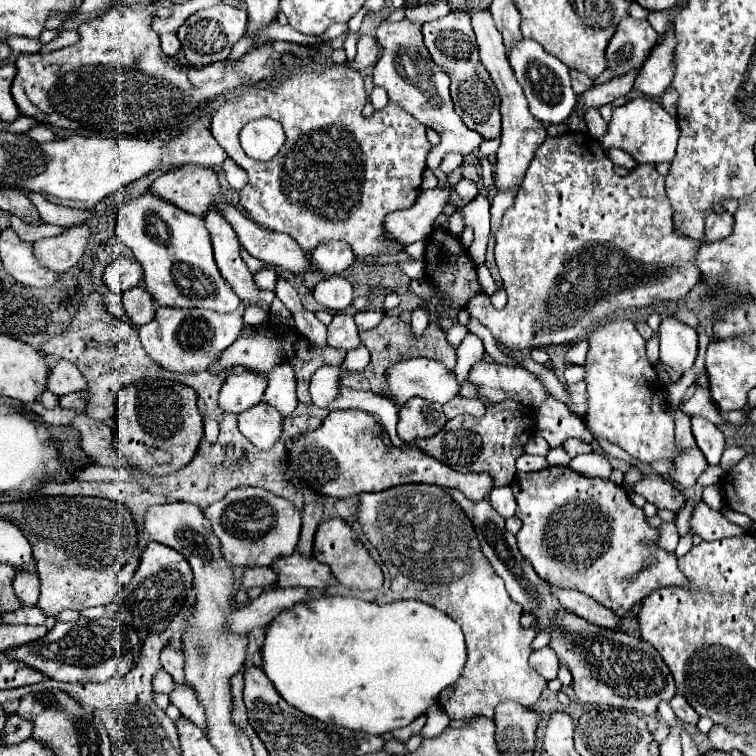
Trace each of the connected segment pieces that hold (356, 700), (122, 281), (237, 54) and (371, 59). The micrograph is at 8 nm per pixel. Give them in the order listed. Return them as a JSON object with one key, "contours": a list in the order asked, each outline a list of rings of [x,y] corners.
{"contours":[[[[352,596],[308,598],[280,612],[268,624],[262,644],[262,670],[288,704],[316,720],[378,736],[424,714],[438,692],[460,676],[464,660],[466,644],[458,624],[448,614],[418,600],[376,604]]],[[[118,256],[104,270],[102,282],[112,292],[122,294],[122,292],[126,292],[126,290],[130,290],[142,282],[142,266],[136,260],[130,260],[126,256]]],[[[242,38],[242,40],[238,40],[238,42],[234,44],[234,48],[232,48],[232,52],[230,52],[230,56],[228,56],[226,60],[238,60],[238,58],[242,58],[248,50],[252,50],[250,38]]],[[[360,36],[358,40],[358,52],[354,56],[352,62],[346,62],[348,68],[354,68],[354,70],[366,70],[370,68],[378,58],[378,44],[372,36]]]]}

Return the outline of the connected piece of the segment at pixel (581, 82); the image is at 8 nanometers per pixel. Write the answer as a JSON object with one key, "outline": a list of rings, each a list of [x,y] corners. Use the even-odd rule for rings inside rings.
{"outline":[[[570,70],[570,78],[572,78],[572,90],[578,94],[578,92],[586,92],[590,86],[592,86],[592,80],[578,72],[578,70]]]}

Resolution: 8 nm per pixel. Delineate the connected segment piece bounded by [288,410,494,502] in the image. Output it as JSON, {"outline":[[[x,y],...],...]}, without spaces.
{"outline":[[[332,410],[318,430],[294,440],[288,452],[288,468],[292,474],[314,488],[314,492],[330,498],[348,498],[362,492],[380,492],[390,486],[426,482],[442,488],[456,488],[470,500],[484,500],[494,488],[488,472],[462,474],[418,450],[414,444],[388,448],[382,438],[382,424],[374,414],[364,410]]]}

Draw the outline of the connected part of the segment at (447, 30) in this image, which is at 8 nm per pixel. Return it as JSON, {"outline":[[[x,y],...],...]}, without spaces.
{"outline":[[[456,10],[444,18],[426,22],[422,26],[422,34],[430,56],[436,60],[436,64],[442,70],[448,72],[452,80],[450,94],[462,122],[466,122],[468,128],[476,130],[484,140],[498,138],[500,136],[500,96],[496,92],[496,84],[492,82],[488,70],[482,66],[478,58],[478,46],[474,40],[474,32],[470,28],[468,12]]]}

